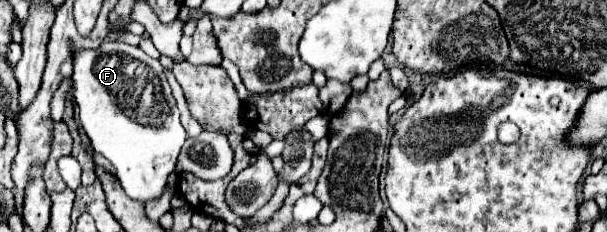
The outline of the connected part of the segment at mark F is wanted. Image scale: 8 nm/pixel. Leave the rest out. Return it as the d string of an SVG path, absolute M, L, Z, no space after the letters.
M104 41L98 49L84 49L76 53L72 81L72 93L80 107L80 123L90 137L92 149L114 165L116 177L120 179L126 195L142 203L160 197L164 193L168 175L176 167L182 143L186 141L186 131L180 123L180 111L172 97L172 89L164 75L162 63L146 55L140 47L130 47L118 41Z

